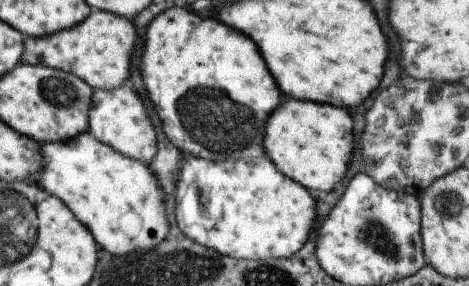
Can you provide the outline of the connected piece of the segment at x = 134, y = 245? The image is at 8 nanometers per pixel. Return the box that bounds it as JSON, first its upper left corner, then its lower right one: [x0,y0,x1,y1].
[37,131,170,255]

